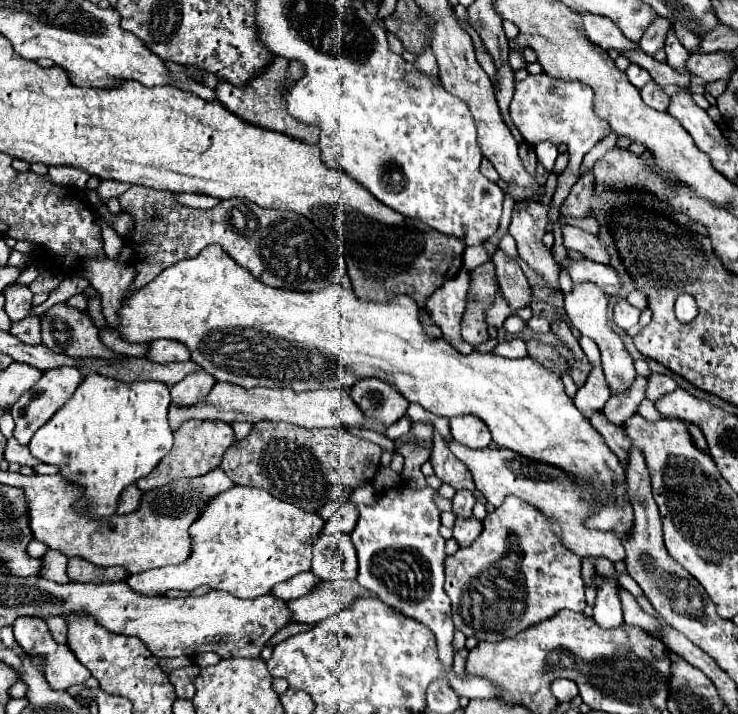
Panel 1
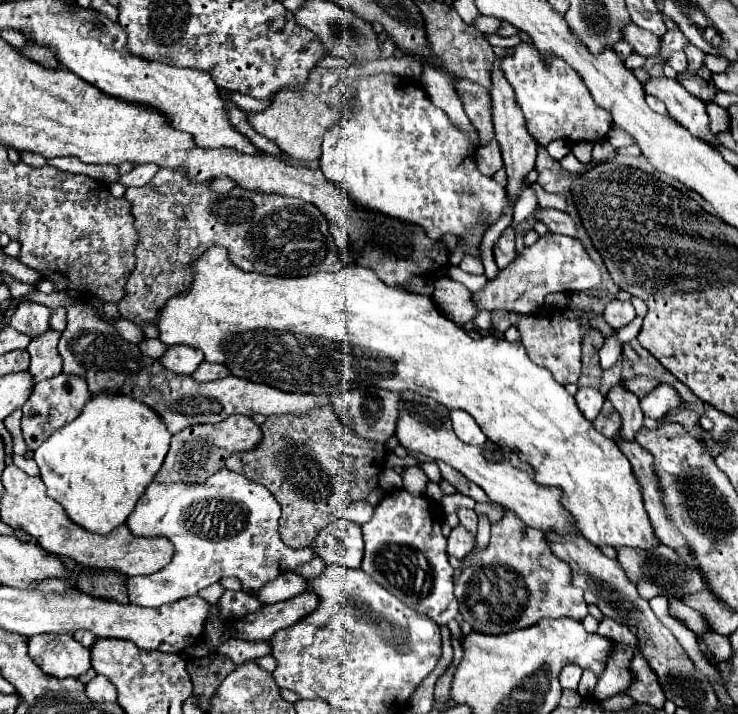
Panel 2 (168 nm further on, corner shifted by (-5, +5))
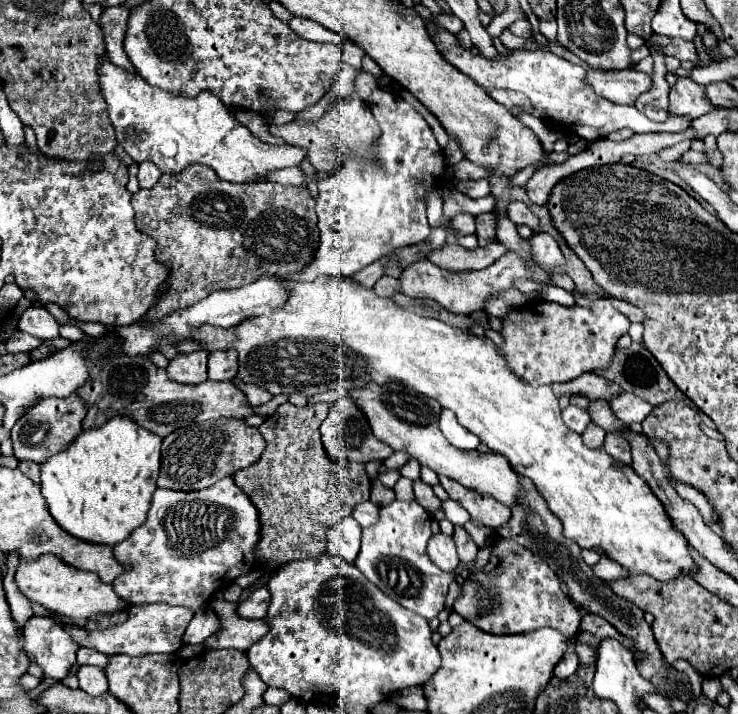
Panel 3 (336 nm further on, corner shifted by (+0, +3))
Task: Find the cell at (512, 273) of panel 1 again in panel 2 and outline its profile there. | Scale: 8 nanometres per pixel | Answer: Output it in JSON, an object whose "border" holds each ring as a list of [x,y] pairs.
{"border":[[[509,226],[509,228],[501,234],[501,238],[495,242],[493,254],[495,254],[495,262],[497,262],[499,268],[509,266],[511,260],[515,258],[515,254],[517,254],[517,250],[515,250],[515,232],[513,232],[511,226]]]}

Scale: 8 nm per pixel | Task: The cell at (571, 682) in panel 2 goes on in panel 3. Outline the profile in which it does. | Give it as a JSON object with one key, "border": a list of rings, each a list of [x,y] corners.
{"border":[[[568,642],[568,652],[566,652],[564,660],[560,660],[560,664],[554,668],[554,676],[558,680],[566,680],[568,676],[574,676],[576,670],[578,670],[578,656],[576,656],[572,644]]]}

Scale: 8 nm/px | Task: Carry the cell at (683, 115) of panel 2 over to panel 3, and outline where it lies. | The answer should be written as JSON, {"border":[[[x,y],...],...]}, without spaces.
{"border":[[[588,70],[588,84],[596,90],[598,96],[608,98],[614,104],[634,104],[634,100],[652,88],[652,76],[638,70],[616,70],[616,72],[600,72]]]}

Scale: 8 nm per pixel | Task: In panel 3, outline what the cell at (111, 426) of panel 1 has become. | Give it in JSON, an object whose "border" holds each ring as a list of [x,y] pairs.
{"border":[[[114,416],[90,432],[82,430],[70,448],[40,464],[42,496],[52,518],[72,536],[94,544],[118,544],[146,520],[160,470],[162,438],[142,430],[128,416]]]}

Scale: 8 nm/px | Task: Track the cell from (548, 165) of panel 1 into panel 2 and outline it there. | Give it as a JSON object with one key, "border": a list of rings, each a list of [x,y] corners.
{"border":[[[555,140],[555,142],[551,142],[549,146],[547,146],[547,152],[551,154],[551,158],[555,158],[555,160],[561,160],[563,156],[567,156],[569,152],[571,152],[571,142],[559,142],[559,140]]]}

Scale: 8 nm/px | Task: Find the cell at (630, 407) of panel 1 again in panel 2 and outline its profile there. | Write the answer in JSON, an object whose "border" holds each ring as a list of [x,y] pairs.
{"border":[[[605,402],[599,416],[593,420],[593,426],[607,438],[615,438],[615,434],[619,432],[619,414],[615,414],[615,408],[611,406],[611,402]]]}

